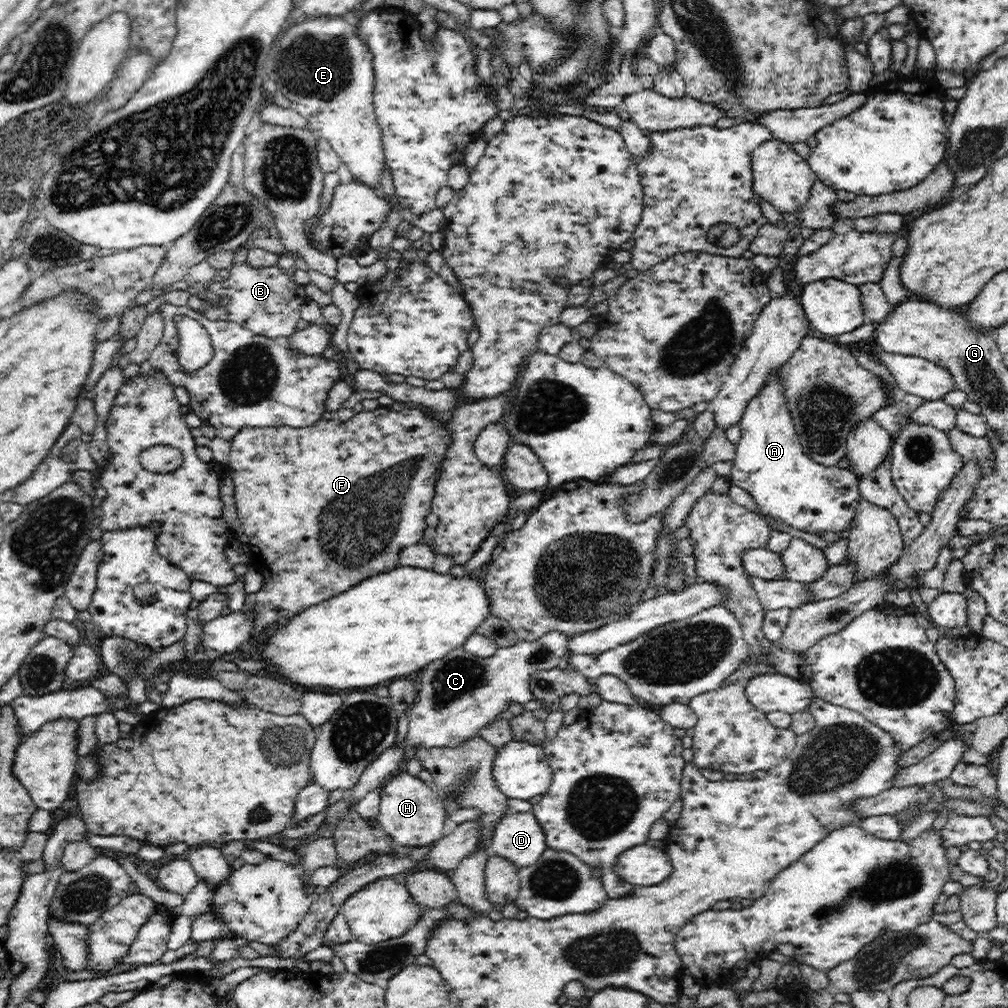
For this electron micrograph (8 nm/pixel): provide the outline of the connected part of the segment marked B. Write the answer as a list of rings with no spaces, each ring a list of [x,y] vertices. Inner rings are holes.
[[[247,262],[236,263],[231,266],[227,279],[217,279],[207,285],[207,290],[218,294],[221,298],[218,308],[205,307],[201,311],[210,321],[235,322],[254,334],[285,341],[297,331],[296,324],[301,318],[300,308],[311,302],[304,289],[300,290],[298,296],[296,288],[300,288],[298,282],[292,282],[286,271],[282,272],[276,265],[254,268]]]

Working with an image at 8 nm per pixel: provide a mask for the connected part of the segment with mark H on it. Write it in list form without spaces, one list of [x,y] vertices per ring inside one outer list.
[[[404,772],[382,787],[376,820],[394,842],[402,846],[421,846],[433,844],[442,838],[444,822],[448,816],[445,798],[435,792],[433,785]]]

